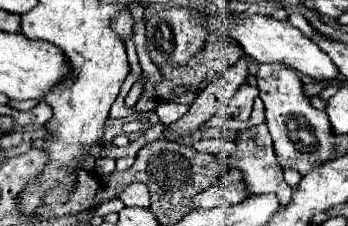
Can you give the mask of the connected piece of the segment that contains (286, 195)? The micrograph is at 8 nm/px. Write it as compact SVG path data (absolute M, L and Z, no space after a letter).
M258 125L256 131L254 131L254 127L240 129L238 135L234 137L234 141L236 141L236 147L238 147L236 151L218 153L218 159L224 165L224 171L230 173L232 169L238 169L242 173L242 179L244 179L248 195L276 193L278 199L280 199L280 209L286 207L292 201L292 189L286 185L284 173L280 171L278 163L276 163L276 157L274 157L274 151L272 151L272 139L268 135L268 129L264 125Z

